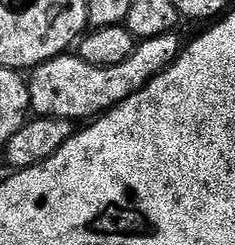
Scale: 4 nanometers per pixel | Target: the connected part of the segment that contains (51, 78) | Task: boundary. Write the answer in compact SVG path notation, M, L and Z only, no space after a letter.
M176 32L155 35L146 41L138 40L131 55L123 63L115 63L110 69L100 69L91 63L83 63L76 55L62 55L43 62L32 70L29 82L29 108L38 117L58 117L80 122L80 117L93 119L107 113L131 95L135 95L149 81L172 65L183 48L183 41Z

